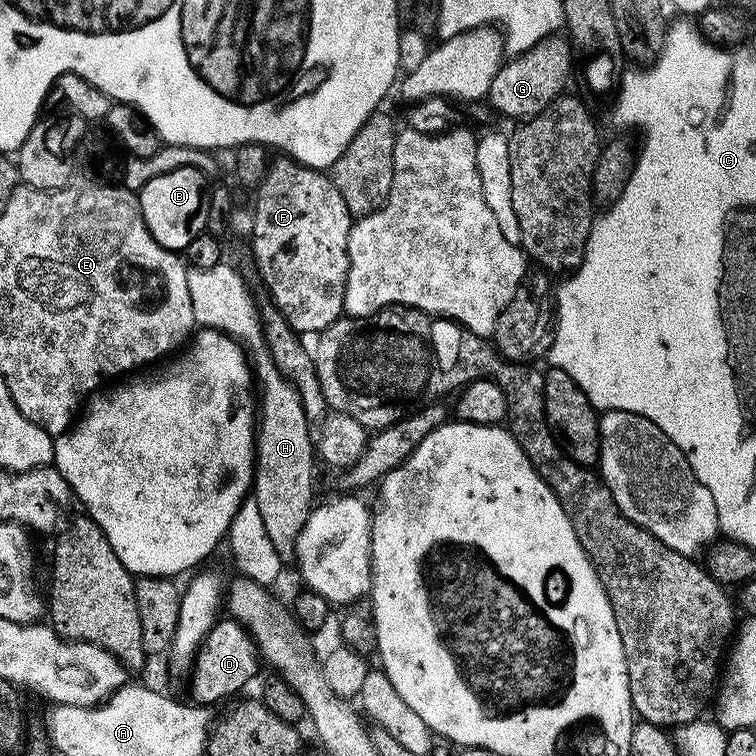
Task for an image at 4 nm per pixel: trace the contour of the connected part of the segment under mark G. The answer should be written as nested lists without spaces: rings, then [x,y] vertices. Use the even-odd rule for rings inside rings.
[[[560,39],[539,40],[530,50],[513,55],[500,65],[498,74],[494,74],[494,82],[490,82],[486,97],[493,113],[500,115],[501,112],[502,115],[509,116],[512,122],[523,122],[537,116],[546,105],[565,91],[564,83],[568,80],[572,60],[568,57],[569,41]]]

